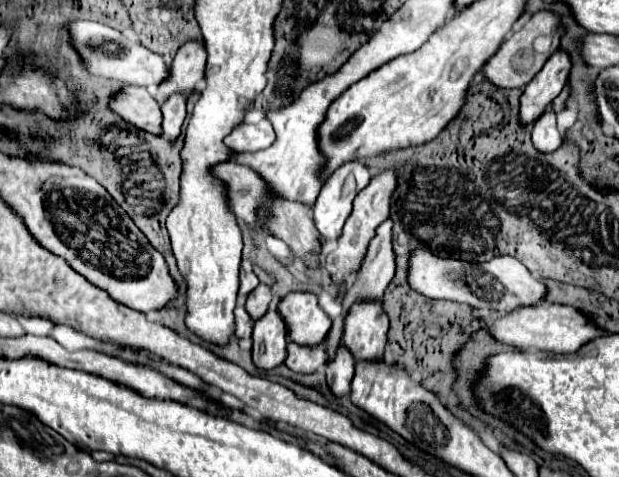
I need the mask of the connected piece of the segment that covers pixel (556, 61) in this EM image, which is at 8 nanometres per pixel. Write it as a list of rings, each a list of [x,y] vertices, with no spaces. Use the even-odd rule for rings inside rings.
[[[558,49],[542,67],[542,71],[526,85],[520,97],[520,123],[534,123],[552,99],[564,89],[570,75],[570,53]]]

